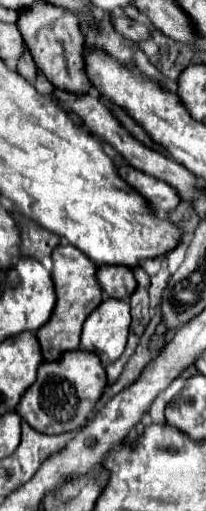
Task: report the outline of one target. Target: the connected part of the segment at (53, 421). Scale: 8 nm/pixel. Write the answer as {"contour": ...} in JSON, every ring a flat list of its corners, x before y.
{"contour":[[71,350,71,352,65,352,61,360,41,364,37,372,37,380,21,398,17,412,37,432,43,432,43,434,73,432,87,424,105,386,107,386,107,374,99,356,87,350,85,352]]}

